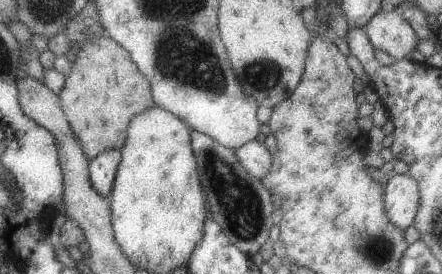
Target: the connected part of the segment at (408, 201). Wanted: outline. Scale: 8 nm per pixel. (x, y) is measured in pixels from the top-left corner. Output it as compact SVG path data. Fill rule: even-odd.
M392 174L384 186L384 212L396 228L410 228L418 212L418 182L410 174Z

